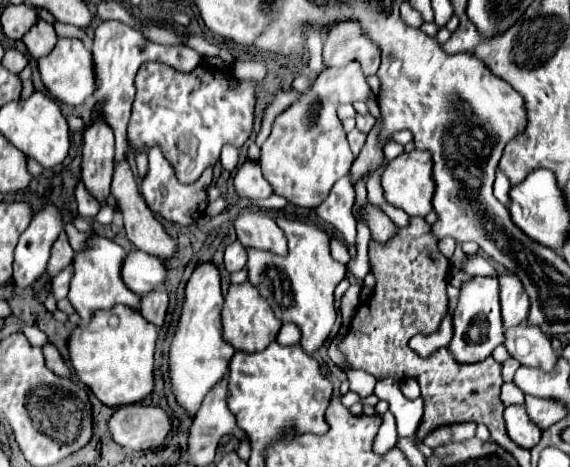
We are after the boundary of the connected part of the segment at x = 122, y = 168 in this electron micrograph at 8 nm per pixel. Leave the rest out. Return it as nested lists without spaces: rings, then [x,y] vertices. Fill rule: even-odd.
[[[119,162],[115,164],[115,174],[113,174],[113,184],[117,186],[117,190],[111,190],[111,194],[117,198],[117,206],[123,210],[123,224],[127,230],[127,238],[137,246],[137,250],[143,250],[151,256],[157,256],[161,260],[169,260],[175,256],[177,252],[177,240],[171,238],[163,224],[159,220],[155,220],[153,212],[149,210],[149,206],[145,204],[145,200],[141,198],[139,190],[137,190],[137,182],[135,176],[131,174],[131,168],[127,162]]]

